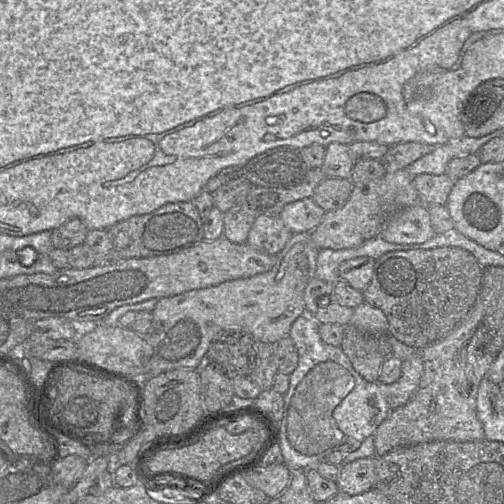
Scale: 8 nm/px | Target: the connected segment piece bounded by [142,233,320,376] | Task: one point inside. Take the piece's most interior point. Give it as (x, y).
(266, 305)

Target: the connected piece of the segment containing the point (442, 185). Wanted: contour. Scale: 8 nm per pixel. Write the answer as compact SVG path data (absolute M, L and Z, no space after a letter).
M446 173L441 175L420 174L413 176L413 186L417 190L422 204L425 206L446 205L451 189L457 180L452 180Z

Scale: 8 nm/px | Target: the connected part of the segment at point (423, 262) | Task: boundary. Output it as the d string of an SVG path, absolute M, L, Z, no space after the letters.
M460 247L389 252L375 261L371 282L362 292L364 302L383 311L389 323L389 335L422 350L447 336L469 313L480 290L483 269L470 252Z

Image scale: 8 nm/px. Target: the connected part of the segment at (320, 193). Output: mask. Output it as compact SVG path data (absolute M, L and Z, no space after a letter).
M325 178L315 189L311 199L325 212L343 207L351 196L353 184L350 179Z

